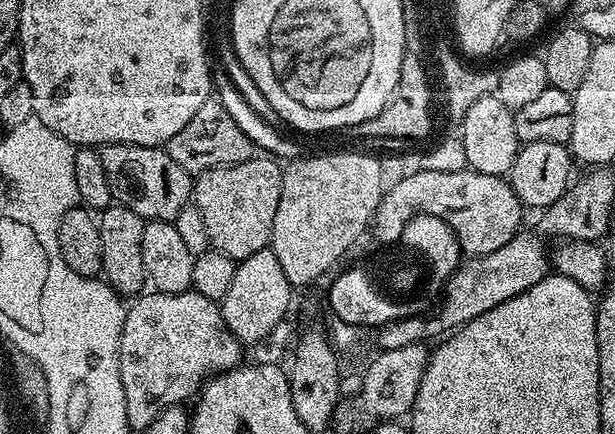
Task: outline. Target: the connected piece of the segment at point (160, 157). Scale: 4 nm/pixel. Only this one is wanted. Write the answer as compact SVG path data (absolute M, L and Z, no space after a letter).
M103 145L100 146L99 152L114 202L135 211L135 215L139 215L143 220L176 222L179 211L183 211L183 207L190 204L194 178L187 171L183 171L183 167L179 167L179 163L175 163L175 159L171 159L171 155L164 148L152 149L142 145Z

